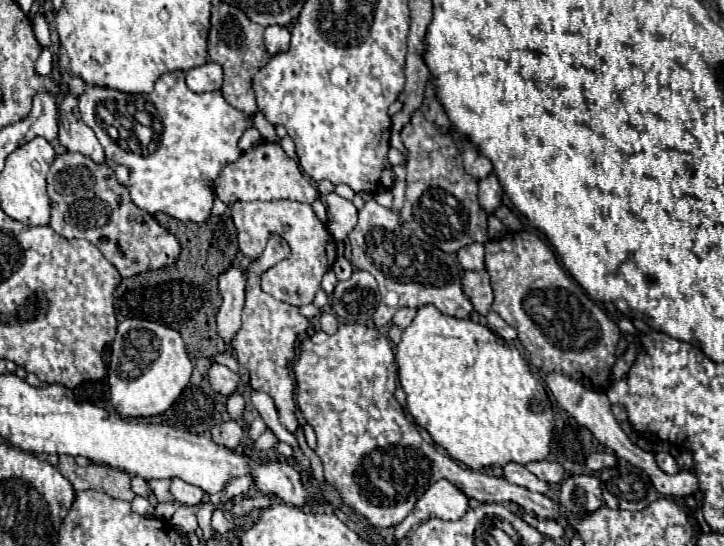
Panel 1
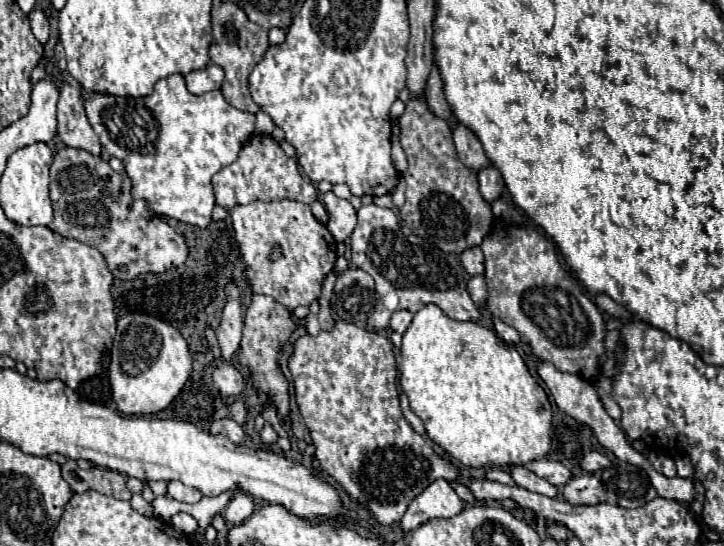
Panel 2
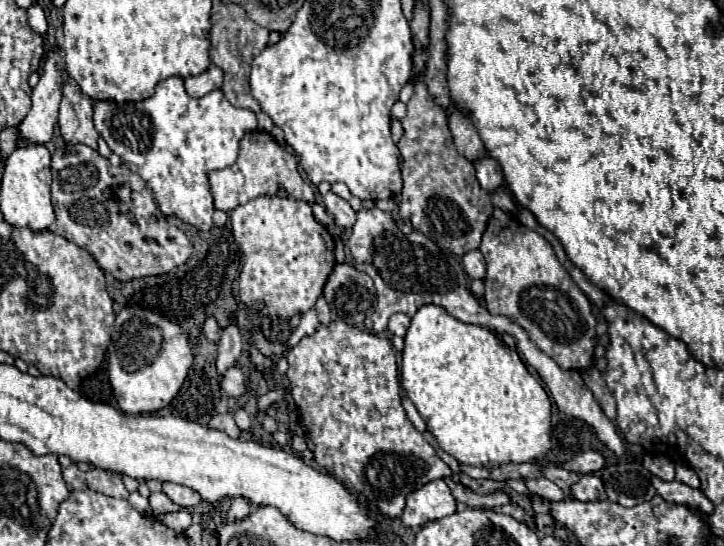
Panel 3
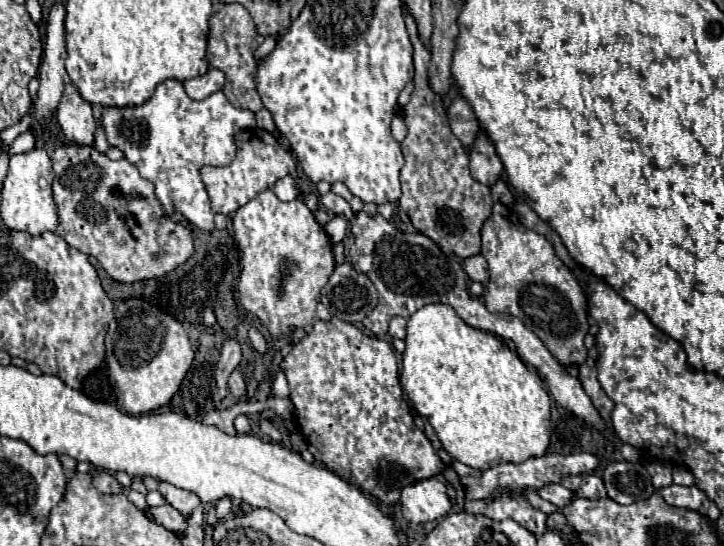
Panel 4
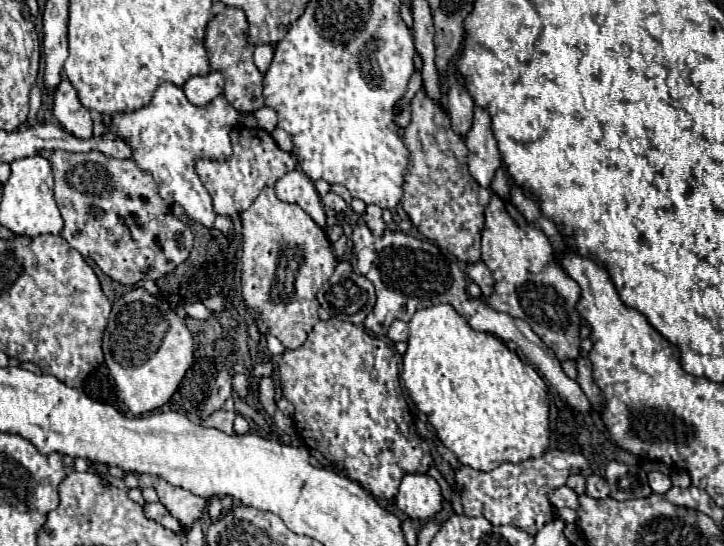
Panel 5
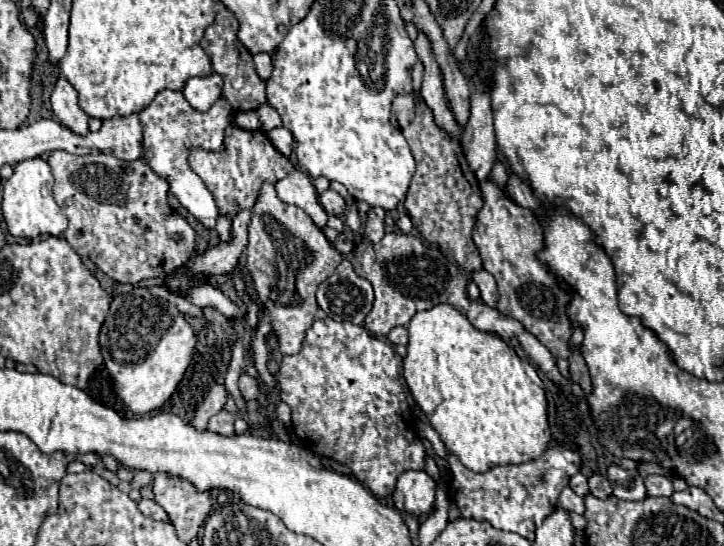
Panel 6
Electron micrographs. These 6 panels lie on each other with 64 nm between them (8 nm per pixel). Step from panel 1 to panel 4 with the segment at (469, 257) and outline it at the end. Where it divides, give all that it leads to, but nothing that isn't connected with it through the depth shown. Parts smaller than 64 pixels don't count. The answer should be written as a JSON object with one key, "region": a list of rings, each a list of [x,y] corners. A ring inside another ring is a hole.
{"region":[[[474,254],[474,256],[466,258],[464,260],[464,270],[466,270],[466,274],[472,280],[480,282],[482,286],[486,286],[486,280],[488,280],[488,264],[486,264],[486,260],[484,260],[482,254]]]}

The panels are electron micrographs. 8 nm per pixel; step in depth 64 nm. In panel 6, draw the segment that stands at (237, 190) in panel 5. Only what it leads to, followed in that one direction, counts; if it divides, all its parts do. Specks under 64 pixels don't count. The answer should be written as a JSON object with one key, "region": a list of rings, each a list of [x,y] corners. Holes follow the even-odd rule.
{"region":[[[236,126],[226,128],[224,152],[208,152],[202,148],[194,150],[190,152],[190,166],[212,192],[220,214],[224,216],[236,216],[238,212],[252,208],[264,182],[276,184],[294,168],[290,158],[282,156],[262,130],[242,130]]]}

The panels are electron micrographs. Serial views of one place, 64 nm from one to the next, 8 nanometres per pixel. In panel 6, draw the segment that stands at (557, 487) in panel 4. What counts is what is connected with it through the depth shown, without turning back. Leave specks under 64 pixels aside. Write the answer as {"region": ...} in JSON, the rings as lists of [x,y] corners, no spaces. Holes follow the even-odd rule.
{"region":[[[568,486],[560,492],[558,496],[558,508],[566,508],[570,512],[576,512],[576,514],[584,514],[584,504],[582,504],[582,498],[578,494],[574,494]]]}

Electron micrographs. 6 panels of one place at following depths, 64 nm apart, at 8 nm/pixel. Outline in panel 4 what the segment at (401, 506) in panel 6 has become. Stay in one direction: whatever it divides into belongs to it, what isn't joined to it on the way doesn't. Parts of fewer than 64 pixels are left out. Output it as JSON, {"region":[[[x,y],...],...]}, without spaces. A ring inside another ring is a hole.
{"region":[[[438,478],[422,480],[402,490],[402,516],[408,524],[426,524],[446,516],[452,502]]]}

